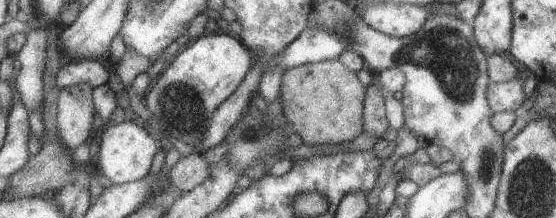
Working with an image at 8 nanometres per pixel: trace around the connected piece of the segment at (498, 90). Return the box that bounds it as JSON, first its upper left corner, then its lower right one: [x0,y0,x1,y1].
[486,78,526,113]

